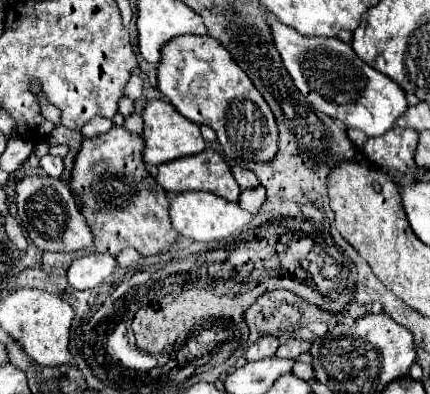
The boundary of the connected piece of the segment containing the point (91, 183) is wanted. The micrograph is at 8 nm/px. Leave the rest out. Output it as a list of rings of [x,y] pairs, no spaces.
[[[113,125],[107,133],[83,139],[75,155],[69,189],[81,197],[81,213],[95,235],[95,251],[99,253],[115,257],[125,247],[133,247],[141,257],[163,255],[179,235],[169,219],[167,193],[143,163],[143,147],[141,135]]]

